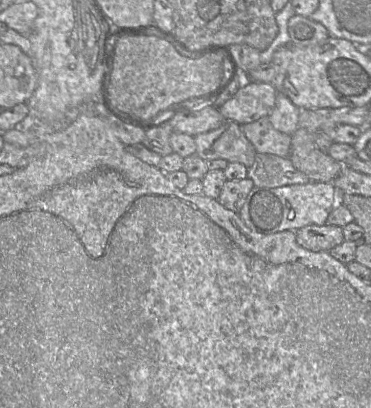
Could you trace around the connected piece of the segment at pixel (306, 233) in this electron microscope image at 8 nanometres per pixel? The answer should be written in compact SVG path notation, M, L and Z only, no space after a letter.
M307 225L294 231L296 242L313 251L330 251L344 241L342 227L336 225Z

